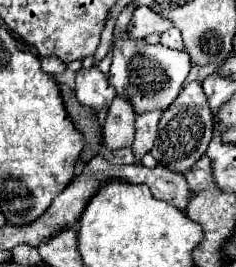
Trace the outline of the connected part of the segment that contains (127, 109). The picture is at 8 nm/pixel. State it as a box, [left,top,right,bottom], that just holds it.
[103,96,135,150]

